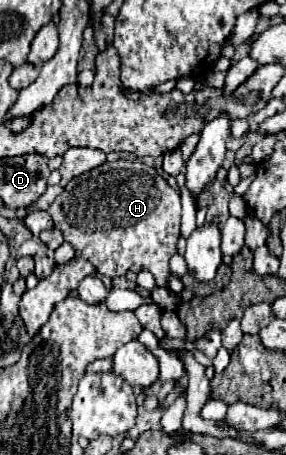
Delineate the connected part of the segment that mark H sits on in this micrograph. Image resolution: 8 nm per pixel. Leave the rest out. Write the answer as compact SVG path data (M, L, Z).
M117 160L105 162L77 178L73 178L63 192L49 206L49 214L53 216L55 228L59 228L69 242L85 260L89 260L99 274L115 278L125 276L129 270L141 272L147 270L153 274L155 284L167 288L169 276L169 258L177 252L179 240L179 222L181 222L181 200L179 192L169 186L169 182L151 170L151 166L141 162Z

